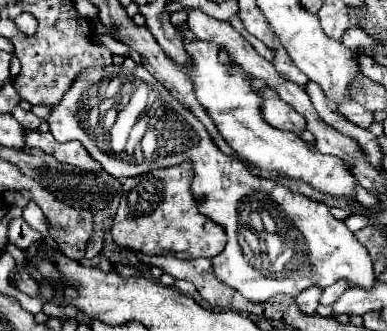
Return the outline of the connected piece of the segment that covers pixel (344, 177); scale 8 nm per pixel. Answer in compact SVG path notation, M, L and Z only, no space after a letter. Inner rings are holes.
M185 41L187 53L191 57L191 71L185 71L195 85L195 95L199 103L207 109L215 121L223 139L235 149L239 157L259 169L275 169L291 179L303 179L311 183L325 195L331 197L355 197L355 177L345 171L343 161L323 153L311 153L301 137L295 133L275 129L261 117L261 103L264 102L245 81L245 73L233 63L219 63L219 45L207 41ZM233 67L233 73L229 71Z

